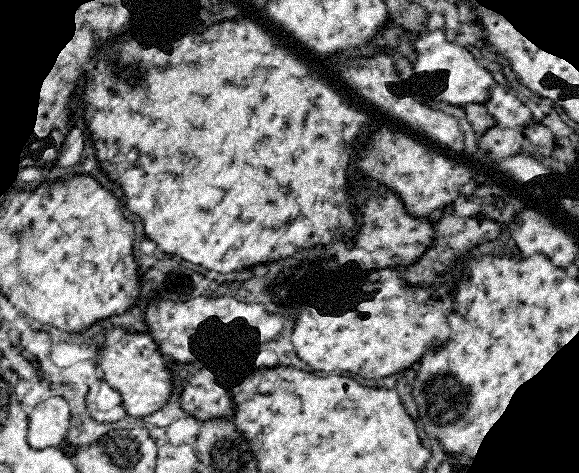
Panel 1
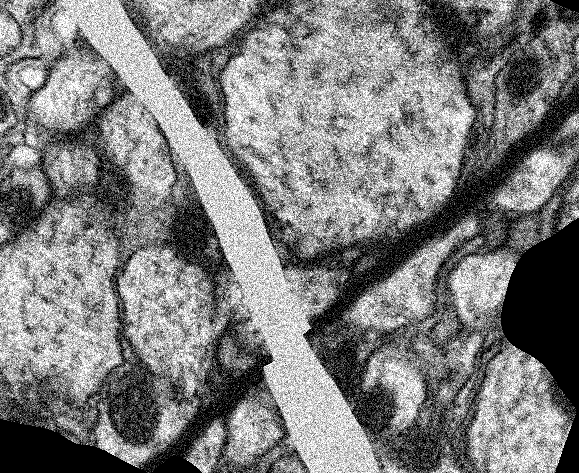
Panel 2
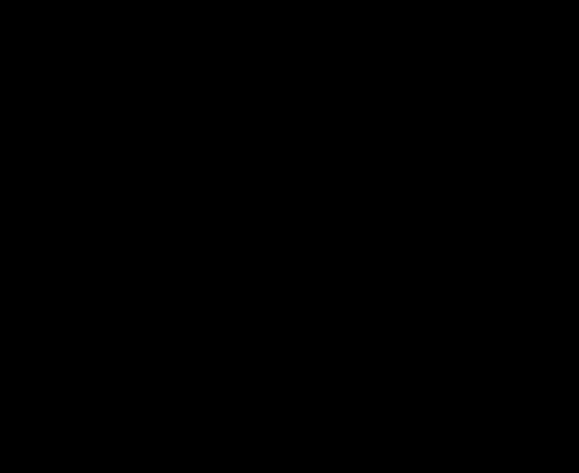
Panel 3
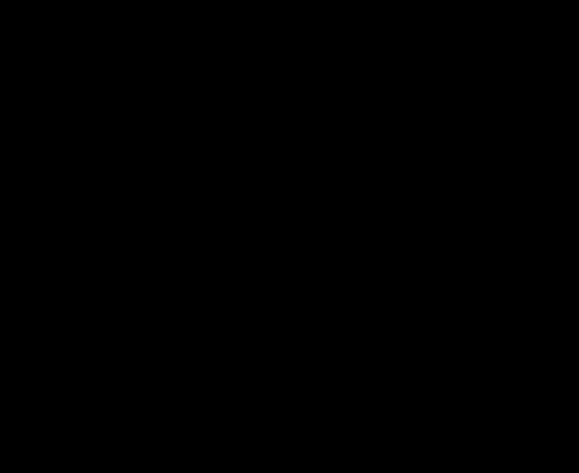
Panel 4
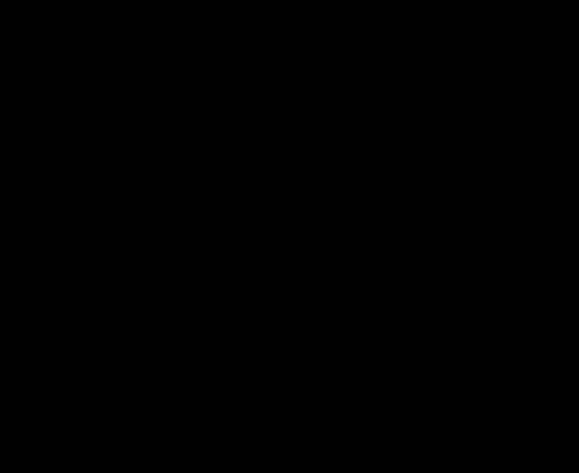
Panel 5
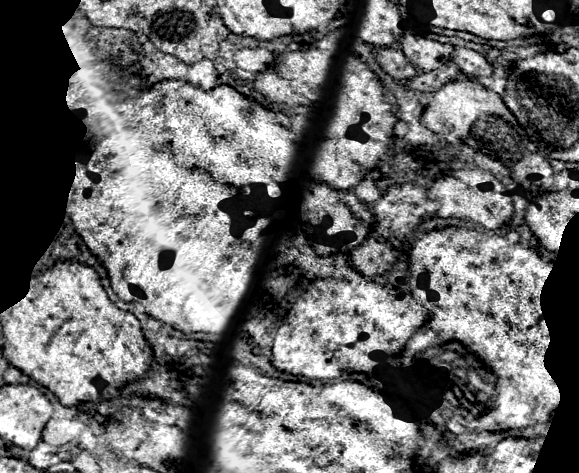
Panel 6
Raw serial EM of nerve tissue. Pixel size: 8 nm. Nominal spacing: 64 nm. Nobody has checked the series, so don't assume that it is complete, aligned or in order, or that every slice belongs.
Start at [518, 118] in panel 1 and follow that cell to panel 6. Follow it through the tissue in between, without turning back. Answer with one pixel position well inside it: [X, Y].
[424, 54]

